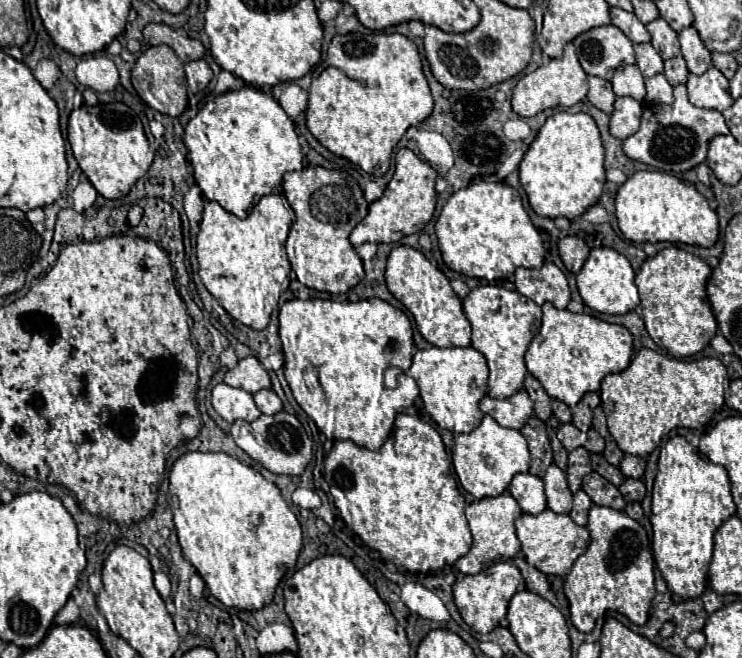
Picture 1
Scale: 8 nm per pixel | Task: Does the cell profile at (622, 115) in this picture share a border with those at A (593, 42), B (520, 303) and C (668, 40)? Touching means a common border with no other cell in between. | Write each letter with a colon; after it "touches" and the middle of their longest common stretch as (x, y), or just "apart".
A: apart
B: apart
C: apart

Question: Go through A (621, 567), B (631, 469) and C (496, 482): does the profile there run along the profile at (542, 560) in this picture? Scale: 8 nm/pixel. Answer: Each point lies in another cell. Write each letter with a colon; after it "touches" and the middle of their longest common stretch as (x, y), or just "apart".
A: touches (583, 552)
B: apart
C: apart

